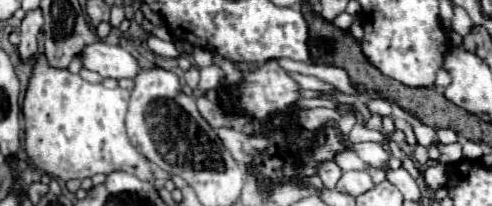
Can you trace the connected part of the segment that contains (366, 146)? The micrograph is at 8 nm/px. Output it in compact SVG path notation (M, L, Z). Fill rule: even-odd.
M360 142L354 144L352 150L370 166L370 168L384 168L390 154L382 148L380 142Z

